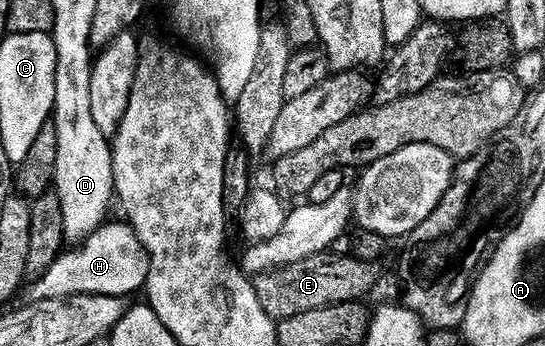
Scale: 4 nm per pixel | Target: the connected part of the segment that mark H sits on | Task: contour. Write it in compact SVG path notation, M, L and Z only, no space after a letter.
M120 221L114 224L106 222L100 226L94 235L83 241L82 245L72 252L65 251L47 268L32 286L27 287L27 299L31 303L38 301L50 301L57 299L68 299L74 296L102 296L128 298L134 292L140 292L149 276L149 262L141 246L139 238L134 234L126 222Z

